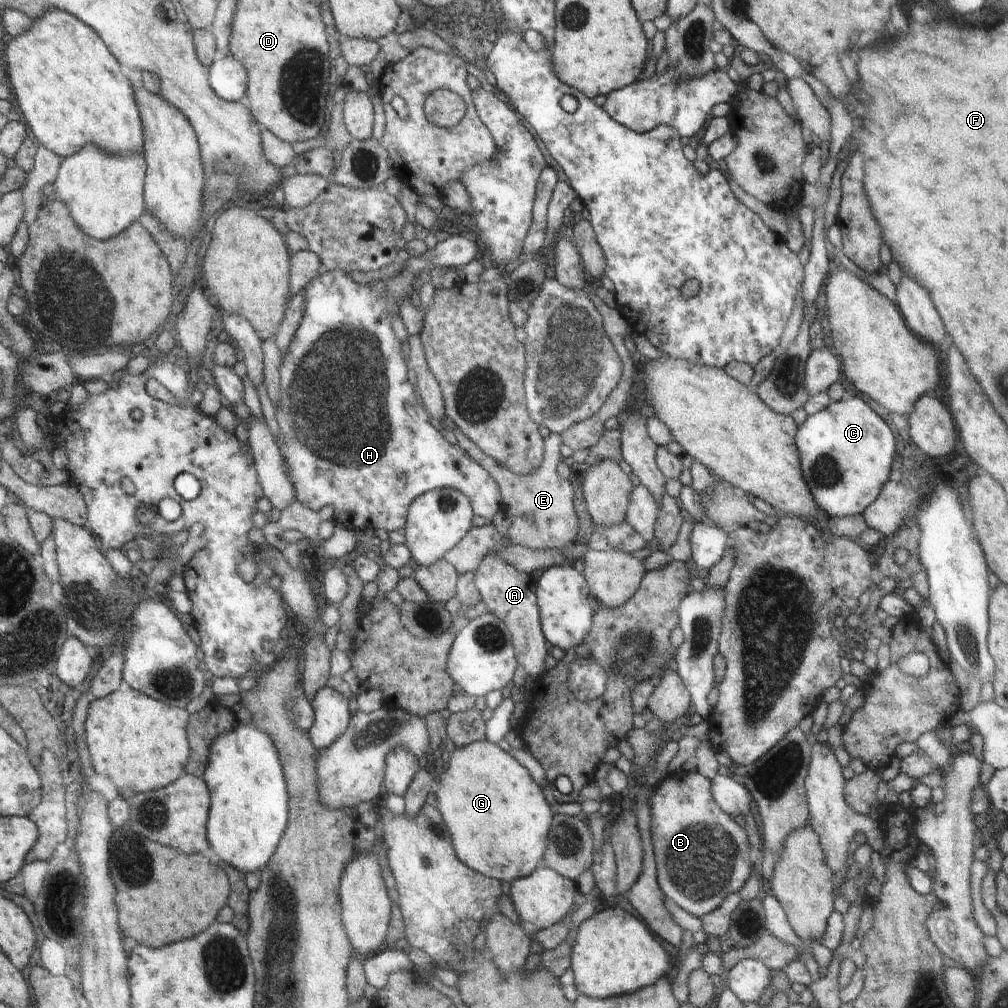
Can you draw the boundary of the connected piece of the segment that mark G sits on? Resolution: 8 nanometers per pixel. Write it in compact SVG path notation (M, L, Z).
M486 739L456 747L445 755L444 772L438 778L435 795L451 838L456 838L456 854L472 870L496 880L515 881L544 867L548 828L556 810L544 794L544 786L532 778L532 770L499 746Z

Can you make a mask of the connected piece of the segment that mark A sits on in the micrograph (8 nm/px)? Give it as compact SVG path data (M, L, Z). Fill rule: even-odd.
M493 552L487 553L474 573L475 585L481 600L508 630L510 643L515 647L515 654L518 657L518 665L522 665L527 674L534 678L541 676L544 673L544 660L550 653L550 644L542 632L537 603L537 585L540 574L518 572L512 565L496 557Z

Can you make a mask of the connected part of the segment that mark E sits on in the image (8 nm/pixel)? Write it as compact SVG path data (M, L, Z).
M458 427L453 430L458 440L457 445L463 448L470 457L483 466L499 485L502 491L502 508L504 513L516 518L510 527L509 540L513 545L522 545L529 549L552 549L560 551L566 544L570 544L578 532L578 518L572 504L572 486L569 480L562 480L556 474L556 466L562 462L560 446L562 437L558 433L546 433L546 457L543 464L531 475L519 475L510 468L497 463L490 455L486 454L476 443L467 437Z

